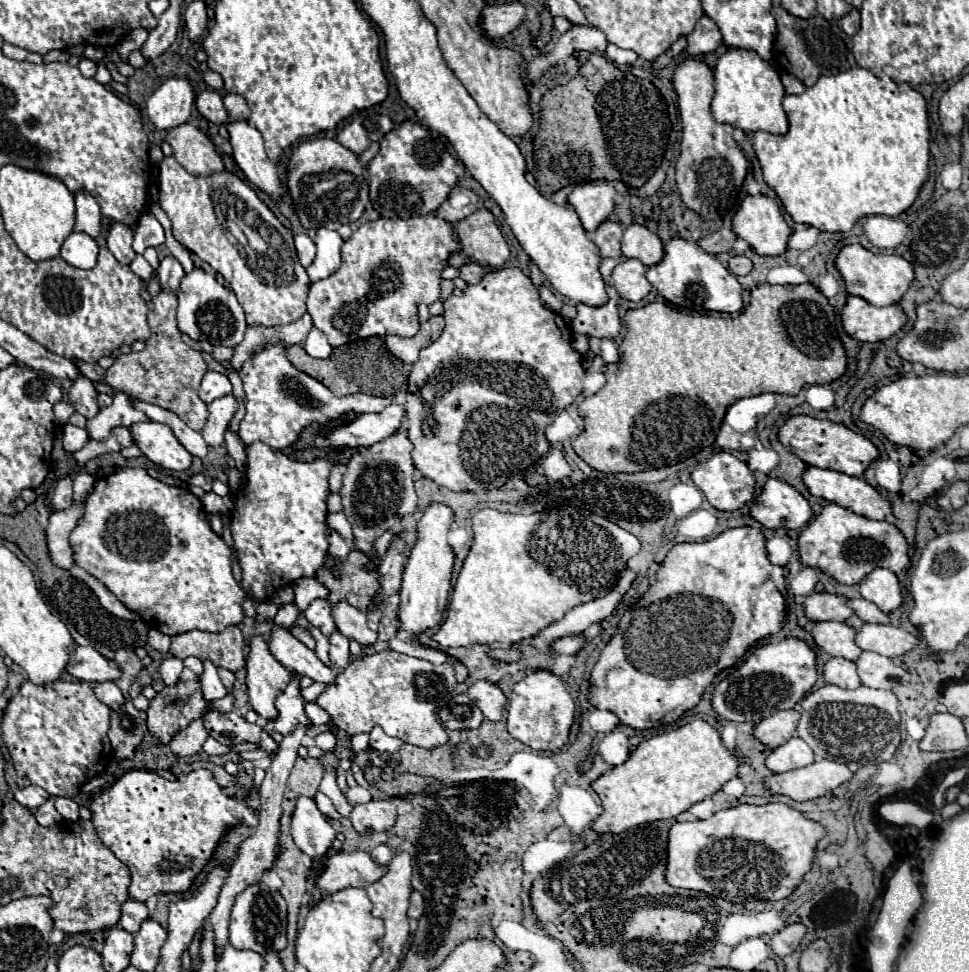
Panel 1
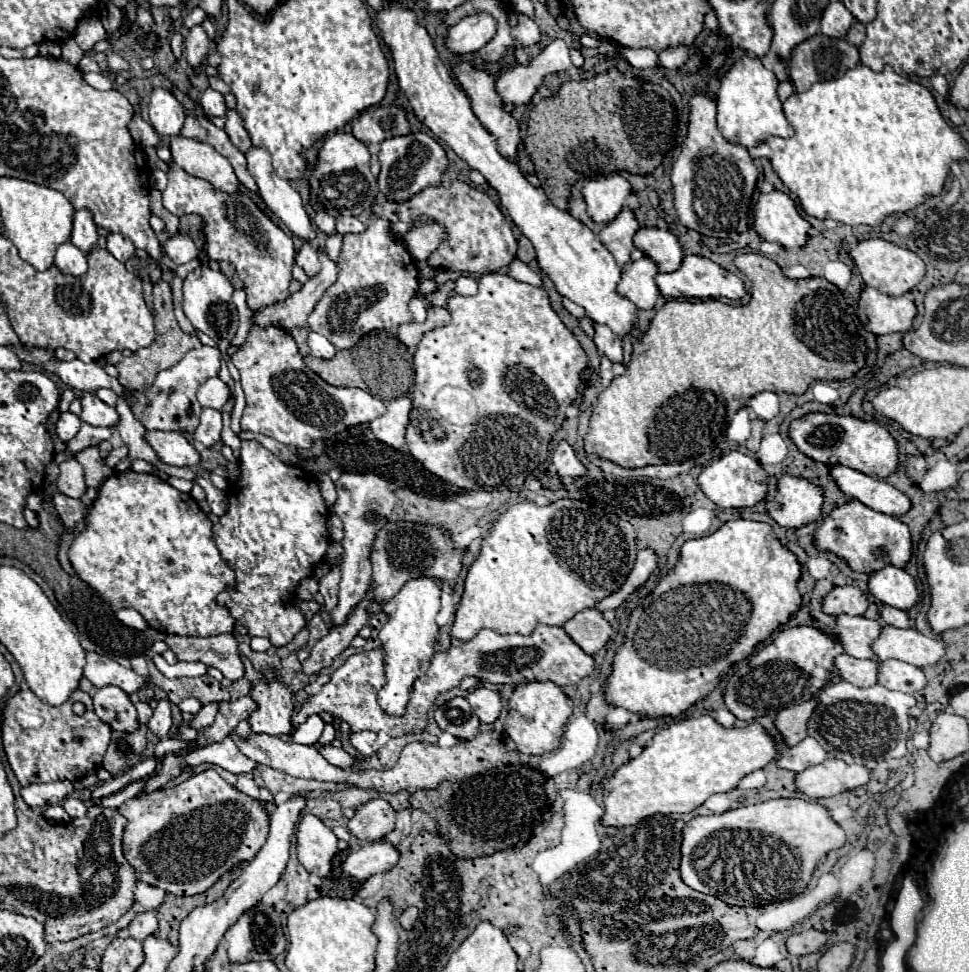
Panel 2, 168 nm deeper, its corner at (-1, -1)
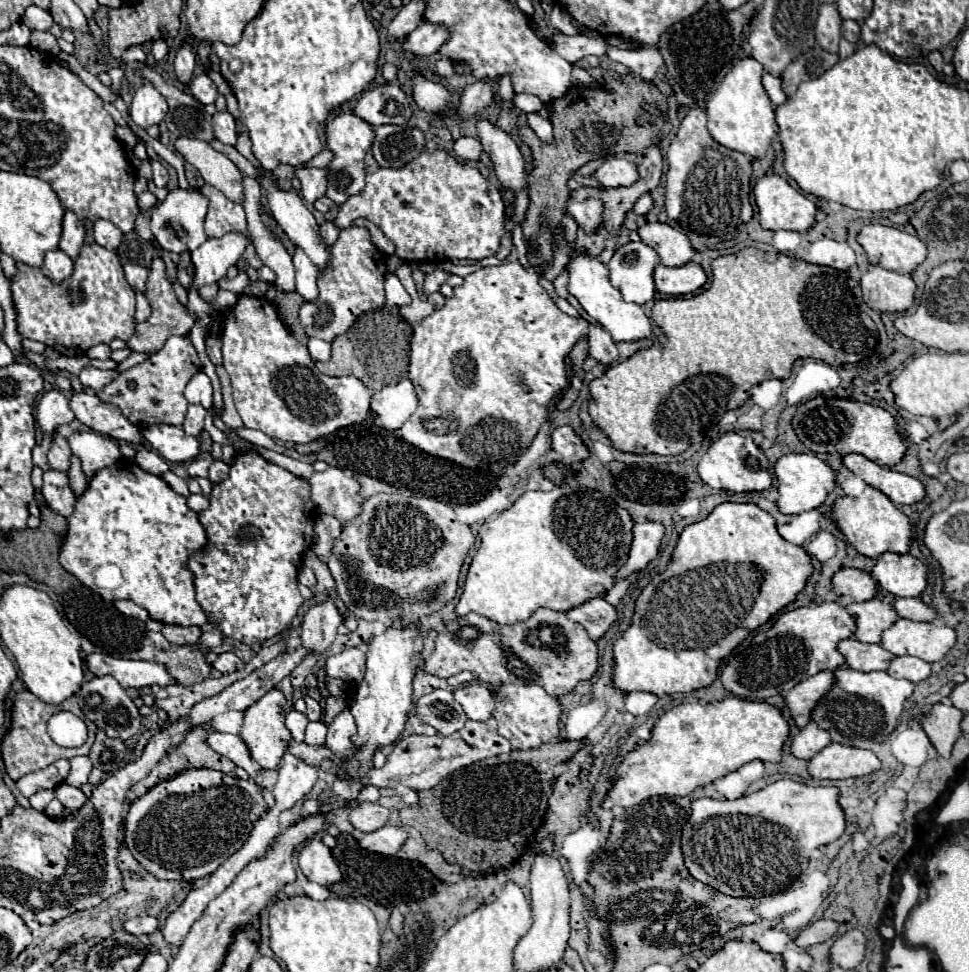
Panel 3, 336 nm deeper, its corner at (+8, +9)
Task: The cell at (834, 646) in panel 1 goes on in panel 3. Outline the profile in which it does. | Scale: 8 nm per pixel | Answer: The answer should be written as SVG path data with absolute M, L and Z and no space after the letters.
M879 598L859 602L859 604L849 604L847 610L849 610L849 614L855 616L855 622L857 622L855 638L861 640L861 642L871 642L871 644L879 644L881 634L893 622L899 620L893 606L879 600Z

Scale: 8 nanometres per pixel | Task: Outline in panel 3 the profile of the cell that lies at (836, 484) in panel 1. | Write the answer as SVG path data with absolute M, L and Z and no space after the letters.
M847 454L843 456L843 462L855 476L863 478L869 486L881 490L895 506L915 504L925 498L925 486L909 474L879 466L861 454Z

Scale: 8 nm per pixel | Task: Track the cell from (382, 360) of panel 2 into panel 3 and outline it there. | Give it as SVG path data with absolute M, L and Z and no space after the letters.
M379 308L365 312L357 318L343 336L333 340L333 354L329 362L317 362L317 368L327 376L355 376L367 388L381 390L389 384L397 384L409 374L409 344L411 344L411 324L399 316L399 308Z

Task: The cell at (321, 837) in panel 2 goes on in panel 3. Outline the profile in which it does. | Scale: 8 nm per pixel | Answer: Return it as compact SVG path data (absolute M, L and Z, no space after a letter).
M309 840L309 844L303 848L303 852L299 854L299 868L301 872L323 886L341 882L341 870L335 864L331 850L321 842L321 840Z

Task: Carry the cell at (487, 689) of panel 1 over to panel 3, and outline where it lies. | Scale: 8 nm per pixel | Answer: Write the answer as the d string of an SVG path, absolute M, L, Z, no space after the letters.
M473 682L473 684L461 686L453 694L455 694L455 700L463 706L467 718L477 720L477 722L485 722L491 718L495 700L493 700L493 694L487 686Z

